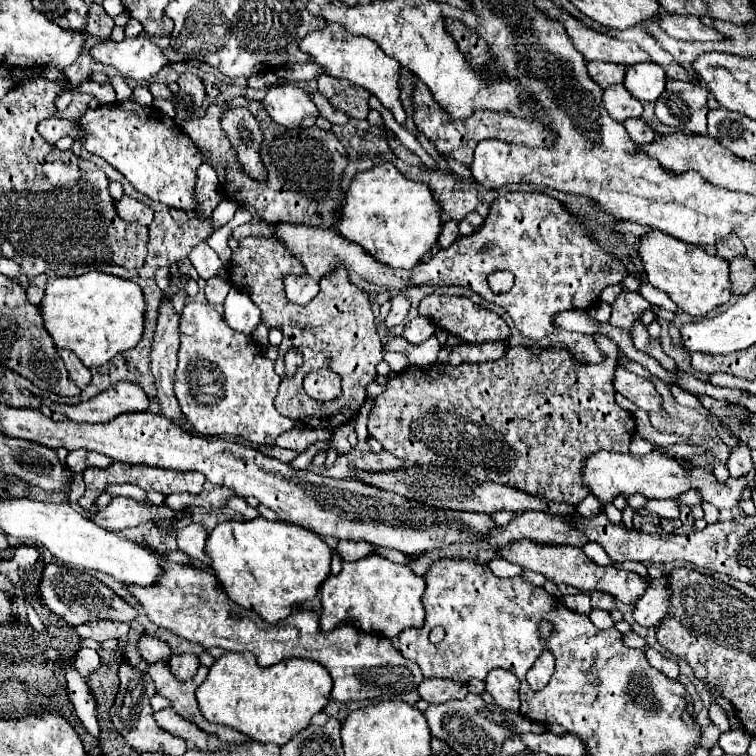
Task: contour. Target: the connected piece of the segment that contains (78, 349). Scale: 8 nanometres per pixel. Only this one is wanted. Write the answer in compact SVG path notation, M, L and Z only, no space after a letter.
M88 272L76 278L48 278L40 302L40 314L56 348L66 348L74 352L84 366L96 368L110 362L118 352L130 350L138 344L144 330L144 296L138 284L104 272Z

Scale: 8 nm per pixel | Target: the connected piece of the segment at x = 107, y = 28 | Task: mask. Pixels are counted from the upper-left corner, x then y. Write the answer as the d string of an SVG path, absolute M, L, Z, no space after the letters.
M100 4L90 6L90 18L88 18L88 36L94 36L98 40L108 40L114 28L114 20L104 12Z

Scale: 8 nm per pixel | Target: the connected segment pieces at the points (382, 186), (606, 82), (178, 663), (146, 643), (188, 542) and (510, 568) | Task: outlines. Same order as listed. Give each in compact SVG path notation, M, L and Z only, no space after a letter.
M380 164L352 178L336 228L342 238L362 246L378 262L410 270L436 244L442 232L440 212L426 184L406 180L394 164Z
M588 62L586 64L590 78L602 88L606 90L608 86L620 84L624 80L626 68L622 64L614 64L614 62Z
M174 654L168 664L174 676L178 676L178 680L190 680L200 666L196 654Z
M146 634L138 640L136 648L138 648L138 654L142 656L142 660L148 664L152 664L154 660L168 660L168 656L172 654L168 644L164 644L162 640L158 640L154 636L146 636Z
M188 524L182 530L178 530L178 548L188 554L190 558L202 560L206 566L210 566L210 558L204 556L204 546L206 546L206 530L202 524Z
M494 559L489 562L493 574L500 578L515 577L521 574L522 568L504 559Z

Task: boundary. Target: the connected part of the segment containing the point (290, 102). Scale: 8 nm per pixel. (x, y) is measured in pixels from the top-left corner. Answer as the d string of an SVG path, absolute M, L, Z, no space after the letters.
M294 84L272 86L262 104L270 118L286 128L308 128L318 118L318 108L312 102L310 94L306 94L302 88Z

